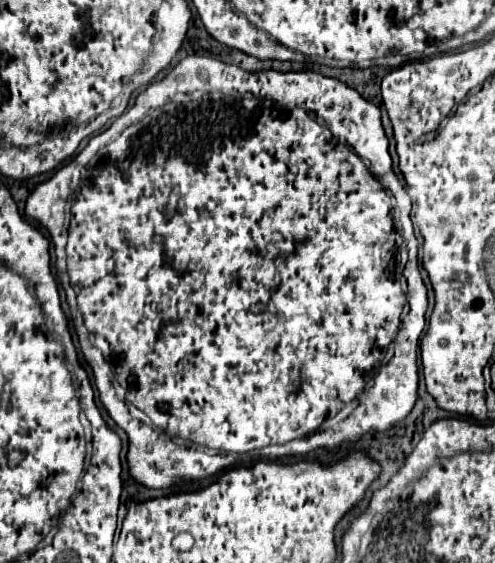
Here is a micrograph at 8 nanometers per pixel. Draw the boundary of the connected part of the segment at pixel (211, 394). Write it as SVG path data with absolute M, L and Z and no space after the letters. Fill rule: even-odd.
M194 54L183 59L183 62L179 62L163 80L151 83L145 92L136 97L135 104L132 108L118 117L109 129L91 138L87 146L79 153L76 159L73 160L73 162L76 161L76 164L87 165L87 170L81 172L81 176L87 176L87 182L81 184L81 192L79 192L75 204L71 206L69 240L67 240L67 226L65 226L65 204L67 204L67 200L69 200L69 196L71 196L69 182L71 182L71 178L73 178L75 164L71 162L69 166L59 168L49 180L45 180L45 182L41 182L41 184L37 184L37 186L33 188L33 192L31 192L29 198L27 198L25 214L27 214L29 218L37 220L37 222L39 222L43 228L47 228L47 232L51 234L51 240L53 240L53 244L55 244L55 254L57 254L57 262L55 262L55 266L57 266L57 276L59 281L62 282L60 284L65 290L67 302L71 307L71 303L76 303L77 298L77 306L79 306L81 316L83 316L83 322L85 322L85 326L87 326L87 330L89 330L89 339L87 337L87 339L82 342L79 340L81 351L83 356L85 356L85 360L89 362L89 366L93 368L95 386L97 386L97 390L99 390L99 400L103 402L105 410L109 410L107 414L111 416L111 420L113 420L119 428L123 428L123 430L127 432L127 436L129 436L129 454L127 454L129 474L131 474L139 484L143 484L145 488L161 488L161 490L167 490L167 488L173 488L173 486L179 486L179 484L185 484L185 482L201 482L201 480L205 480L207 476L213 476L215 472L221 472L221 470L225 470L225 468L229 468L229 466L235 466L235 464L239 462L239 458L237 458L239 454L253 454L255 450L263 450L263 448L275 446L275 444L283 446L283 456L285 456L285 458L287 458L287 456L305 456L307 452L315 452L315 450L319 450L319 448L323 448L323 450L327 450L327 452L333 452L333 450L343 448L343 446L345 446L345 448L353 448L365 434L387 432L387 430L391 430L397 422L401 422L401 420L411 412L411 408L413 408L415 402L417 402L417 386L419 386L419 364L417 364L417 356L419 356L419 338L421 338L421 334L423 334L423 330L425 330L425 318L423 318L423 316L425 316L425 310L427 310L427 288L423 286L421 274L419 274L417 268L415 268L415 276L413 276L415 284L413 284L413 280L409 282L411 296L407 296L407 300L409 300L409 314L407 314L407 320L401 320L401 312L403 312L403 306L405 306L405 302L407 302L407 300L405 300L405 294L403 294L403 288L401 288L401 264L399 264L399 262L401 262L401 260L399 260L401 232L399 232L399 228L397 228L397 224L395 224L395 214L393 214L393 206L391 206L391 198L387 196L387 190L391 192L391 196L395 196L399 214L403 214L403 236L407 236L407 248L417 248L419 244L417 244L417 238L413 236L413 226L411 226L411 218L409 218L409 216L411 216L411 200L409 200L403 184L399 182L397 174L395 174L393 168L391 168L391 156L389 156L387 148L389 148L389 140L387 140L385 130L383 130L383 126L381 126L379 108L377 108L375 104L367 102L355 88L339 82L337 78L327 78L327 76L321 76L321 74L317 74L317 72L277 72L277 70L245 72L245 70L241 70L241 68L237 68L237 66L223 64L223 62L215 58ZM391 342L395 342L395 354L393 354L393 358L391 358L387 364L381 364L381 356L385 356L385 352L387 352L387 348L389 348ZM111 370L113 370L117 382L127 390L127 398L125 398L125 394L119 392L117 382L115 382ZM127 400L129 400L131 404L135 404L141 412L145 412L145 414L151 418L153 424L145 424L145 422L133 418L133 416L129 414L129 410L127 410L127 406L129 406ZM355 400L357 400L357 406L355 406L347 416L341 416L341 418L339 418L341 410L343 410L343 408L349 408Z

